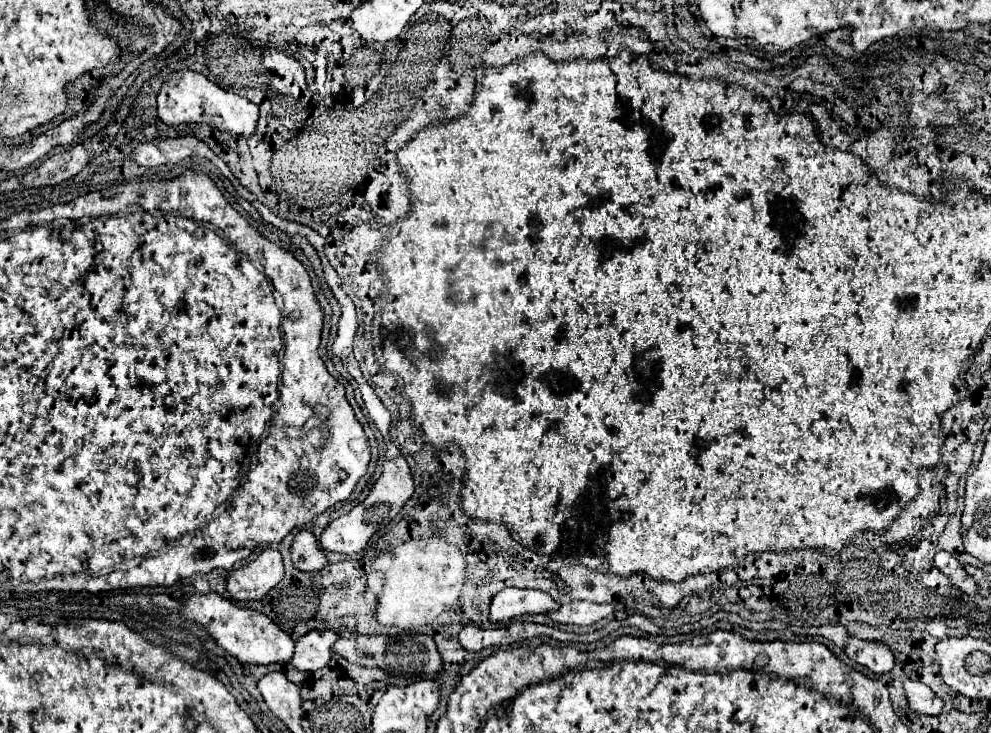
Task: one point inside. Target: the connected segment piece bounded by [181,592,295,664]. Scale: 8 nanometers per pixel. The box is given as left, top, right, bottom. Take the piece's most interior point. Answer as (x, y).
(251, 637)

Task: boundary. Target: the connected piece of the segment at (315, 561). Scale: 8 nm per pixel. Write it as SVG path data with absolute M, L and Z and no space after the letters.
M307 530L297 532L297 536L293 538L291 560L293 560L293 566L297 570L305 570L305 572L323 570L327 566L325 552L317 548L315 536L311 532L307 532Z

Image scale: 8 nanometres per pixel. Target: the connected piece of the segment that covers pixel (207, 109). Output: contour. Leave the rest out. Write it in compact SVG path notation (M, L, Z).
M177 70L167 76L157 96L157 112L159 112L159 118L169 126L185 124L185 122L203 122L203 124L209 124L211 128L219 128L219 130L227 130L243 136L251 136L255 132L255 124L259 118L257 104L249 102L239 94L227 92L225 88L213 84L203 74L193 70Z

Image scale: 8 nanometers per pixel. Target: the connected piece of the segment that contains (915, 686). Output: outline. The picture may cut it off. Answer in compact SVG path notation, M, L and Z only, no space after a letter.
M907 680L905 682L905 696L909 700L909 706L917 714L927 714L927 716L939 716L943 708L943 700L923 682L917 680Z

